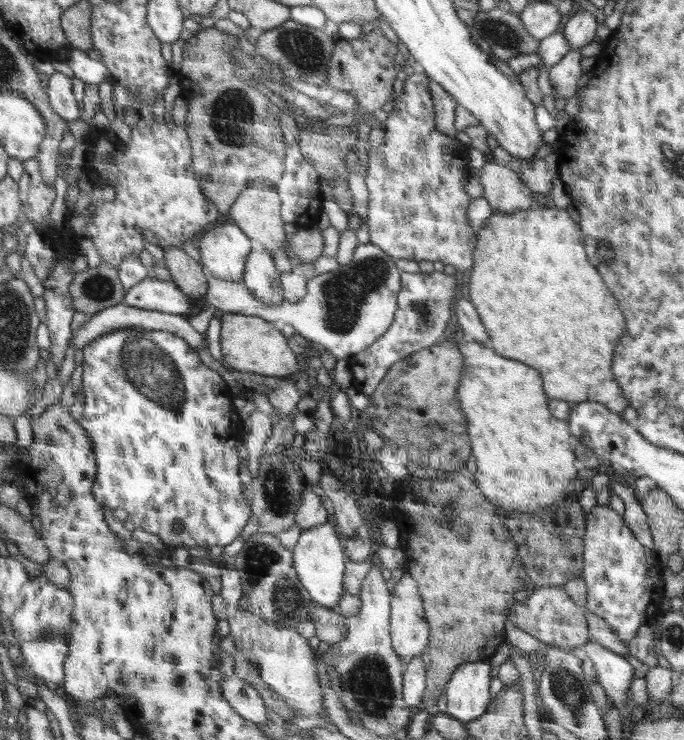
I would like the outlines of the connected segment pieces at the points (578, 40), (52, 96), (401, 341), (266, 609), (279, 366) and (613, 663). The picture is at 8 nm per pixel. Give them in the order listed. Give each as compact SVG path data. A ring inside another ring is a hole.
M590 11L576 12L560 30L568 42L568 52L580 52L586 44L597 40L597 25L596 16Z
M56 72L48 78L47 92L54 112L64 120L76 120L80 117L78 104L73 96L72 77Z
M419 270L414 274L402 274L401 292L397 296L398 308L392 326L376 343L348 359L353 374L353 385L360 392L370 396L397 360L438 343L445 334L448 320L452 318L454 295L458 287L454 275L446 275L440 271L423 273Z
M256 532L245 540L244 547L235 557L234 569L239 575L243 594L248 598L248 608L255 615L281 627L296 626L298 622L306 621L312 597L297 576L293 552L282 546L278 536Z
M224 313L220 319L221 352L234 370L278 377L288 377L301 370L295 352L286 344L286 338L269 321L236 313Z
M590 639L582 649L592 660L599 684L614 704L619 708L629 702L627 690L634 678L634 667L621 654L614 654L597 641Z

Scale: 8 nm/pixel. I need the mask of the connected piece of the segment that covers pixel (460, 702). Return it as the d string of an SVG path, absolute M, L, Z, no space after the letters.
M488 662L466 663L453 672L445 688L446 713L464 724L480 718L489 708L490 672Z

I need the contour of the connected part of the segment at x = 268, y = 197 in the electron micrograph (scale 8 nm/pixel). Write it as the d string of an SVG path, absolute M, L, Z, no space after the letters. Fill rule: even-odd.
M263 181L249 184L230 207L228 217L230 222L236 223L246 233L246 236L258 240L266 250L273 253L277 250L285 250L289 236L284 233L285 221L281 217L280 193L272 184Z

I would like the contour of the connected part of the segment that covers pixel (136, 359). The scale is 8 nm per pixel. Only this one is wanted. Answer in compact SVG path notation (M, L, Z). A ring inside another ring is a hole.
M119 328L102 335L82 349L82 352L84 360L81 364L83 366L81 377L85 401L79 423L89 433L90 440L93 440L93 451L97 457L97 476L93 484L93 495L102 504L102 508L124 509L136 529L155 534L168 548L226 547L230 542L234 542L250 518L250 506L242 498L242 482L238 478L238 454L236 454L236 444L238 440L243 440L244 428L240 424L238 412L232 406L232 392L226 386L226 382L220 378L220 374L204 366L198 354L188 348L188 341L168 331ZM174 522L182 522L180 534L172 532Z

